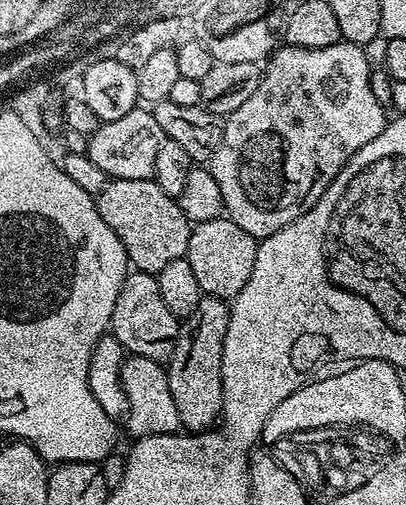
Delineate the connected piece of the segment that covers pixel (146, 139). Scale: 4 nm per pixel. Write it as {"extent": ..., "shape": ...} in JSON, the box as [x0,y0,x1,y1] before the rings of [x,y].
{"extent":[87,105,163,179],"shape":[[[137,105],[125,117],[117,117],[117,121],[100,122],[98,129],[87,140],[87,156],[111,179],[150,179],[155,174],[157,152],[163,144],[163,130],[157,125],[154,110]]]}

